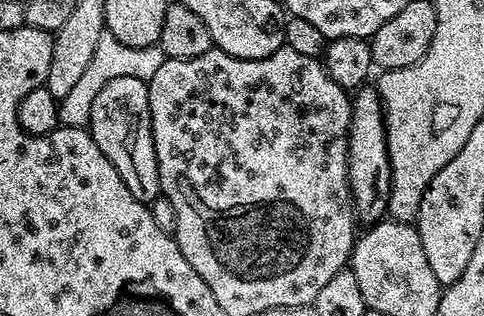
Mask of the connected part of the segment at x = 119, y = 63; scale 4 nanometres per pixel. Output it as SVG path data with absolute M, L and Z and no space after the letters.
M105 30L102 38L98 38L98 47L94 50L94 58L90 58L90 66L80 75L80 79L70 89L70 94L66 98L59 100L60 123L65 128L83 128L87 129L90 122L90 109L94 107L94 98L98 98L98 90L106 86L106 82L114 78L123 76L133 76L139 80L147 82L154 78L154 73L158 71L158 66L162 66L165 59L164 51L161 48L135 48L126 46L126 42L118 42L114 34Z

